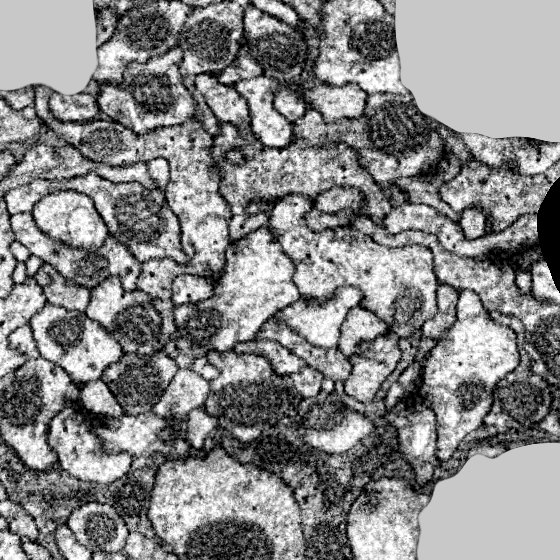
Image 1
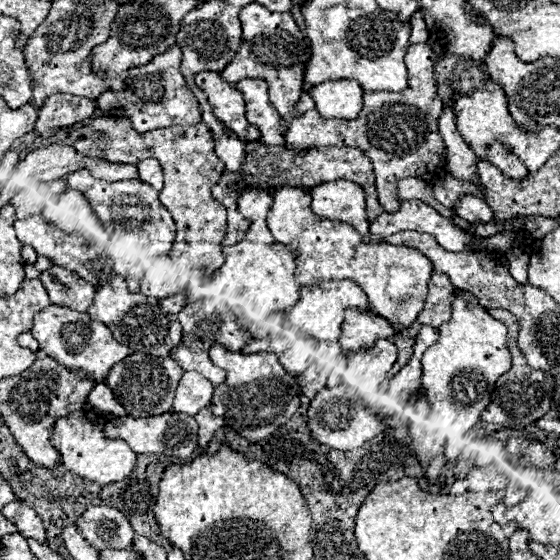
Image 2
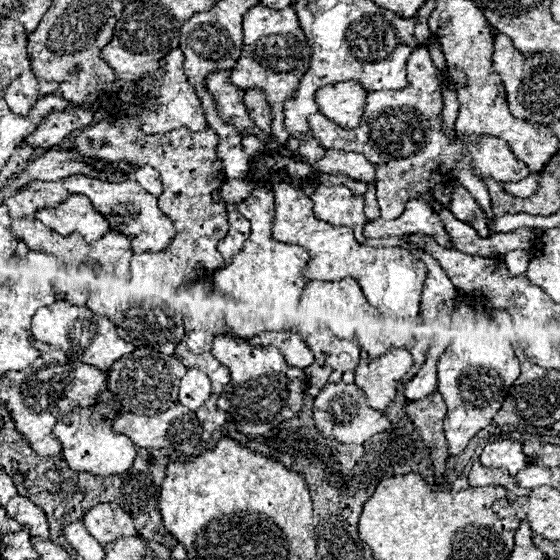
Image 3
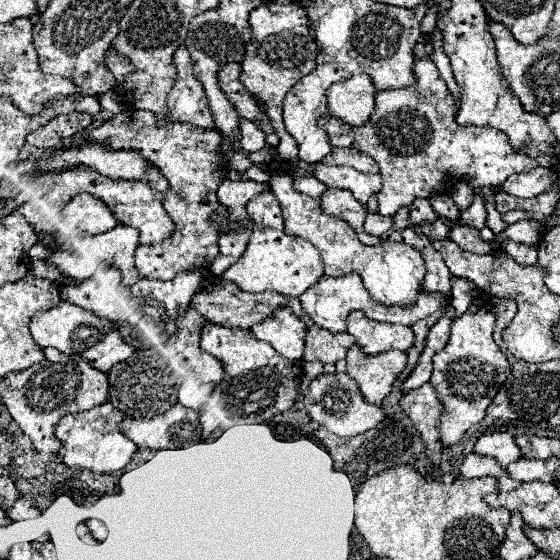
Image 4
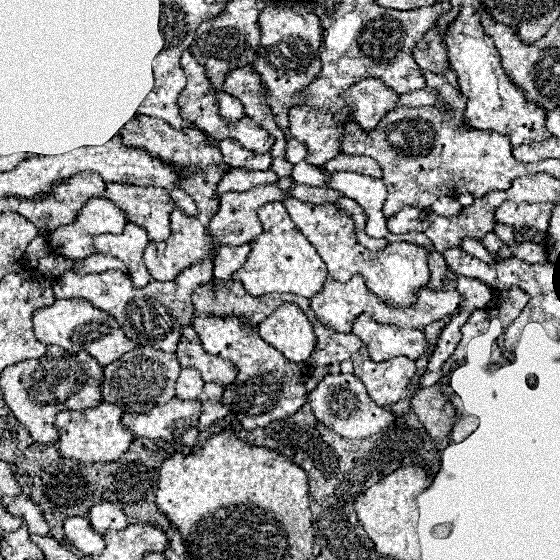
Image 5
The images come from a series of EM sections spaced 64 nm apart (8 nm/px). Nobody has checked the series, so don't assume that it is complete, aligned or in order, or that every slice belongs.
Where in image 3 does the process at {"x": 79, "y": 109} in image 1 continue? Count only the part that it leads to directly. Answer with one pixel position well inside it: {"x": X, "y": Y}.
{"x": 57, "y": 127}

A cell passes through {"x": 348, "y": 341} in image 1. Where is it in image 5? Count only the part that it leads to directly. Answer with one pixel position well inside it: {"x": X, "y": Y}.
{"x": 385, "y": 342}

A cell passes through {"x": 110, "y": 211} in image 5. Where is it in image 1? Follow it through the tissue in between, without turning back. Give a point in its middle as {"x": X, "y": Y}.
{"x": 72, "y": 217}

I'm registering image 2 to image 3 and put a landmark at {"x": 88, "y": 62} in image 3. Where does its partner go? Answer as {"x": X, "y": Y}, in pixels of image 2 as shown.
{"x": 89, "y": 60}

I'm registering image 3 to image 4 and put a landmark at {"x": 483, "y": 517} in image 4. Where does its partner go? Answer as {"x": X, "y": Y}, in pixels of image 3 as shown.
{"x": 493, "y": 522}

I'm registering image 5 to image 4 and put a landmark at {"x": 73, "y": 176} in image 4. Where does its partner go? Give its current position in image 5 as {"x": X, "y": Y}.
{"x": 77, "y": 180}

